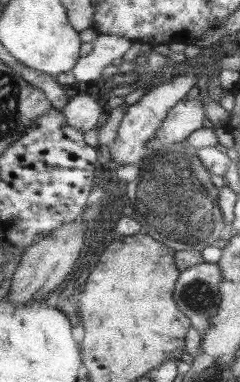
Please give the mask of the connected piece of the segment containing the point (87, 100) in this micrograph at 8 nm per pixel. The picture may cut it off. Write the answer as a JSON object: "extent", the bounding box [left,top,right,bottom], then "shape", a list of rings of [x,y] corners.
{"extent":[61,93,105,133],"shape":[[[83,93],[73,96],[61,112],[67,117],[69,125],[77,127],[81,133],[87,133],[100,124],[99,118],[105,110],[95,96]]]}

